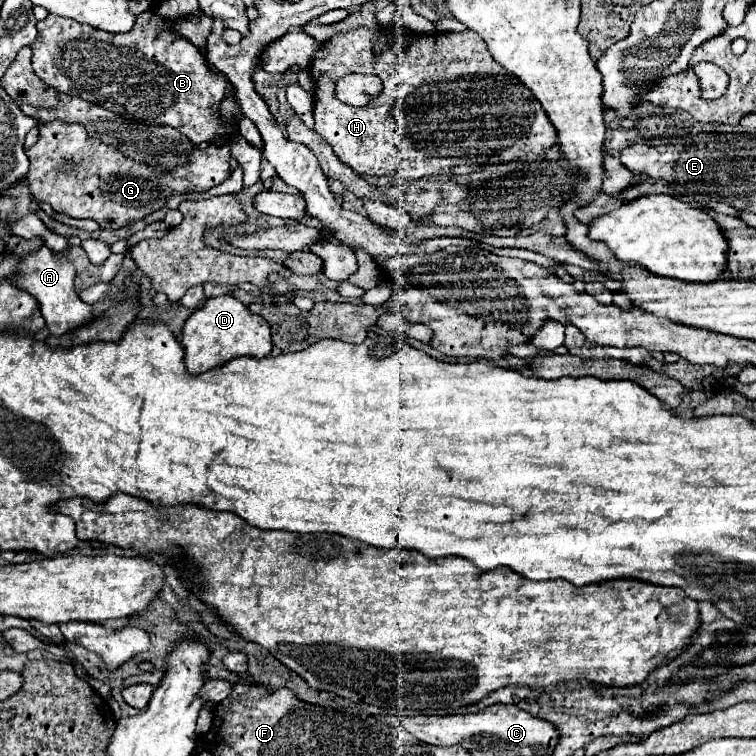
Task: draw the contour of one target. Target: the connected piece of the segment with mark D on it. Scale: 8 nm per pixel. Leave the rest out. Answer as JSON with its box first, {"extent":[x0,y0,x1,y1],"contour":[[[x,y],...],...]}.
{"extent":[182,295,272,375],"contour":[[[220,295],[206,299],[206,303],[196,309],[182,329],[182,345],[184,345],[184,363],[192,375],[206,373],[214,367],[222,367],[234,357],[266,357],[272,351],[270,341],[270,325],[264,317],[250,313],[246,305],[242,305],[232,295]]]}

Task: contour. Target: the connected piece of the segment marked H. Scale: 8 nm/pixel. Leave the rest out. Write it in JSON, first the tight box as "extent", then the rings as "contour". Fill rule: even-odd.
{"extent":[310,27,556,179],"contour":[[[406,27],[396,29],[396,33],[398,33],[398,35],[394,35],[392,47],[386,47],[380,55],[372,53],[370,43],[372,43],[374,33],[372,33],[370,29],[356,29],[356,31],[350,31],[350,33],[344,33],[344,35],[336,35],[336,37],[332,37],[328,43],[322,45],[320,53],[316,55],[316,61],[314,61],[312,67],[310,67],[310,73],[312,73],[312,77],[314,77],[316,85],[318,85],[318,93],[314,95],[314,99],[316,99],[316,101],[314,101],[314,119],[316,119],[314,131],[318,131],[318,133],[332,145],[336,157],[338,157],[344,165],[348,165],[354,173],[358,173],[358,175],[378,175],[378,177],[390,175],[390,177],[404,177],[404,179],[424,179],[424,177],[434,177],[434,175],[442,175],[442,173],[450,173],[450,175],[468,175],[468,173],[479,171],[490,166],[484,165],[482,161],[470,163],[470,159],[474,159],[472,155],[494,153],[496,157],[502,159],[502,163],[512,163],[512,161],[520,161],[520,159],[524,159],[524,157],[528,157],[528,155],[542,155],[542,153],[546,153],[552,145],[556,145],[556,129],[554,129],[552,123],[548,121],[548,117],[546,117],[542,105],[534,99],[534,95],[530,93],[530,89],[528,89],[524,83],[520,83],[514,75],[510,75],[502,65],[498,65],[498,63],[492,59],[490,51],[486,49],[486,43],[484,43],[474,31],[466,31],[466,33],[434,33],[434,35],[422,35],[422,37],[414,35],[408,43],[406,43],[406,37],[402,35],[402,33],[408,33]],[[340,73],[372,73],[372,75],[378,75],[378,77],[382,79],[382,85],[384,85],[384,87],[382,87],[382,93],[380,93],[374,101],[370,101],[366,107],[350,107],[350,105],[338,101],[338,99],[336,99],[336,93],[334,93],[334,85],[336,85],[336,81],[340,79]],[[458,151],[460,151],[460,153],[462,153],[462,151],[470,151],[470,155],[464,155],[462,159],[456,159],[456,161],[460,161],[460,163],[452,161],[454,165],[452,165],[452,167],[446,167],[446,159],[442,159],[442,157],[444,157],[442,153],[458,153]]]}

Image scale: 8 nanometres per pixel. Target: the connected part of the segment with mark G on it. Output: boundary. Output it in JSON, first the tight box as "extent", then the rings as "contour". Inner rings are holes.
{"extent":[26,121,232,229],"contour":[[[52,121],[40,127],[38,143],[26,151],[30,159],[28,185],[34,199],[50,203],[56,213],[78,219],[94,219],[102,229],[118,229],[164,207],[168,191],[206,191],[226,181],[232,173],[230,143],[227,140],[225,137],[212,141],[206,151],[194,149],[188,165],[162,171],[124,157],[112,145],[104,145],[102,141],[90,137],[82,125]],[[64,161],[72,161],[76,169],[72,173],[64,173],[60,169]]]}

